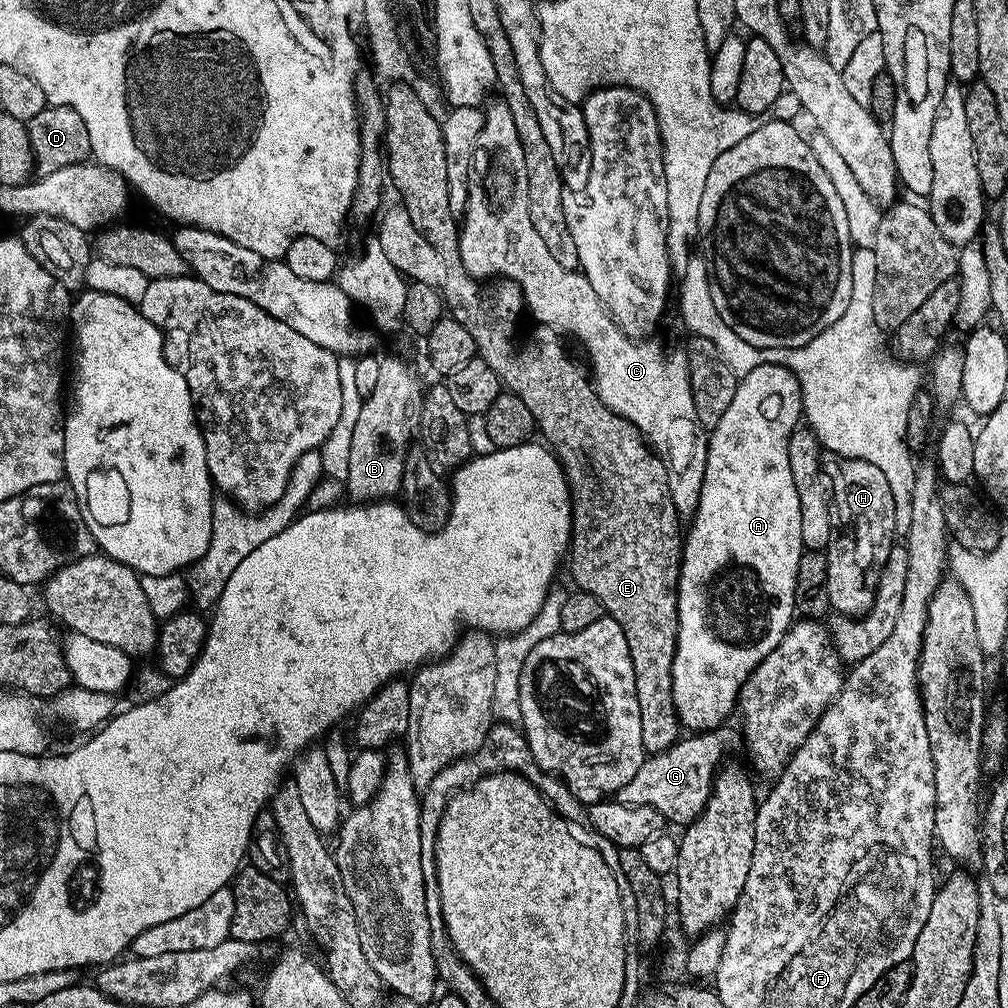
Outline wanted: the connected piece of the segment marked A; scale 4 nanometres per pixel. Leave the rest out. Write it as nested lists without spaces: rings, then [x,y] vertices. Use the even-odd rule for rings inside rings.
[[[763,364],[754,370],[750,370],[750,374],[739,377],[736,389],[734,390],[734,399],[730,401],[730,407],[727,408],[726,414],[722,414],[722,419],[718,421],[718,426],[710,429],[708,437],[708,457],[706,458],[706,474],[702,478],[702,490],[698,498],[698,506],[696,513],[690,518],[689,526],[686,528],[686,535],[682,540],[682,555],[680,557],[680,581],[678,582],[678,590],[676,597],[678,598],[678,638],[676,639],[676,653],[674,654],[674,666],[672,667],[672,677],[674,678],[674,706],[676,713],[680,715],[681,725],[685,729],[691,730],[696,734],[708,734],[713,730],[711,728],[719,729],[724,719],[727,718],[731,712],[735,713],[738,708],[738,701],[740,698],[740,687],[748,681],[749,676],[757,668],[760,663],[770,654],[770,650],[774,650],[778,646],[778,642],[782,642],[782,638],[792,627],[794,617],[797,615],[796,599],[794,598],[794,586],[796,585],[796,575],[798,574],[798,562],[800,555],[806,551],[804,543],[802,542],[802,510],[798,502],[798,490],[794,490],[794,474],[790,474],[790,454],[788,453],[788,443],[790,442],[790,434],[801,423],[802,420],[802,405],[800,402],[800,387],[794,378],[794,374],[790,369],[785,368],[783,364]]]

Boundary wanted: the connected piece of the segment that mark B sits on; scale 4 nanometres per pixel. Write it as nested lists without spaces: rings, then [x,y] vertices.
[[[396,356],[383,357],[378,366],[378,379],[374,390],[363,397],[358,422],[355,423],[354,434],[351,435],[349,478],[346,481],[346,492],[353,501],[375,502],[395,497],[400,492],[400,479],[404,477],[404,461],[410,455],[408,439],[413,439],[414,425],[420,418],[420,401],[422,399],[422,384],[416,381],[416,376]]]

